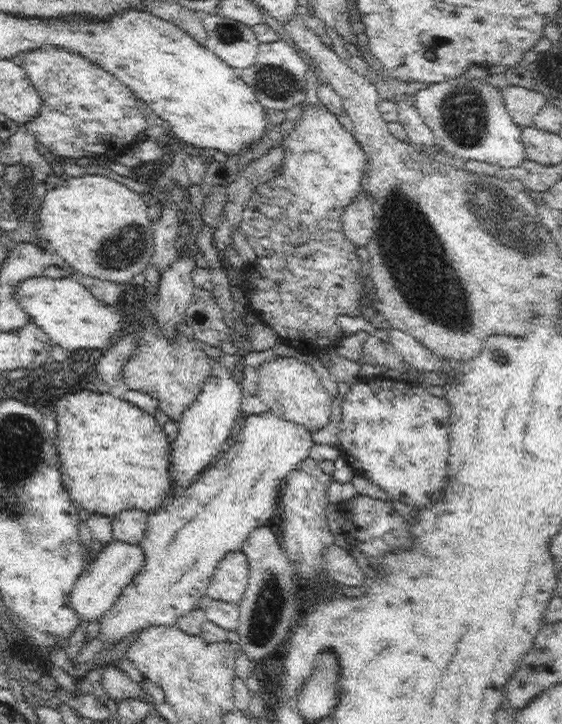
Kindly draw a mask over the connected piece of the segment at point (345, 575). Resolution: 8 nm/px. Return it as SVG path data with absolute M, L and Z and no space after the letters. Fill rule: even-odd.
M332 545L325 550L327 574L331 583L340 586L364 586L369 578L364 573L364 568L358 564L358 560L346 549Z

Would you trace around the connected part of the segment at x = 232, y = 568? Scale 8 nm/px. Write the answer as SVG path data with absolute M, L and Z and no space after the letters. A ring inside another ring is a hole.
M242 551L228 553L218 562L208 585L207 595L214 601L238 603L249 583L249 566Z

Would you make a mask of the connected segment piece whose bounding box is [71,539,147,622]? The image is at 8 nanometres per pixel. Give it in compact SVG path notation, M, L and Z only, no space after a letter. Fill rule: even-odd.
M117 539L110 542L95 554L94 561L88 564L83 575L76 582L71 598L72 606L82 619L89 619L92 622L100 621L123 595L124 589L136 580L146 561L144 545L130 544Z

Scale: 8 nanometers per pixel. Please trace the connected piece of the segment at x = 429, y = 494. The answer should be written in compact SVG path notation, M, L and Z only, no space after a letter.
M382 376L359 379L341 402L343 415L338 448L355 476L363 476L380 486L396 502L404 502L414 510L430 508L444 500L451 455L451 404L447 398L432 396L416 383Z

